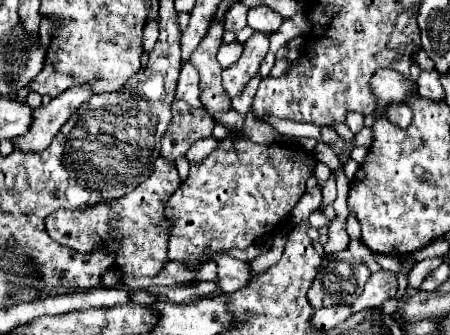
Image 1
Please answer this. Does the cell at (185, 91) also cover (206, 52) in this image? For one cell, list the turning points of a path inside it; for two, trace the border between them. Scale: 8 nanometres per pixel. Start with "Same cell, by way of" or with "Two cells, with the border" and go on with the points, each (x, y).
Two cells, with the border (189, 61), (193, 64), (193, 67), (196, 68), (196, 70), (199, 72), (199, 97), (200, 102), (202, 103), (202, 107)

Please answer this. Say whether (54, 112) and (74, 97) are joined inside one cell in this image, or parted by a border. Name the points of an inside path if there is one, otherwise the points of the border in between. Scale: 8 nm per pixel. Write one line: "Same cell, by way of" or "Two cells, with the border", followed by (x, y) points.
Same cell, by way of (55, 110)

